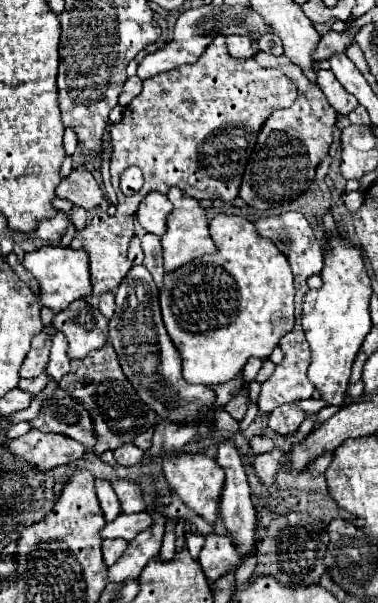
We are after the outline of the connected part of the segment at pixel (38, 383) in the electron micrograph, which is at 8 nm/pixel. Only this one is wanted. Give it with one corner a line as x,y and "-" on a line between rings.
42,372
38,378
32,378
32,380
24,380
24,378
22,378
22,380
18,382
18,388
22,388
22,390
30,392
32,396
36,396
38,392
42,392
42,390
44,390
46,382
48,382
48,374
46,374
46,372

